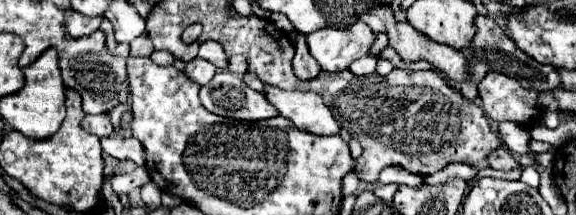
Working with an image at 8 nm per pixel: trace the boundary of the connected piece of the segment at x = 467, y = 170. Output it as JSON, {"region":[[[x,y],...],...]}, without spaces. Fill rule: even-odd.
{"region":[[[448,165],[446,169],[442,169],[440,173],[432,175],[432,177],[426,177],[424,181],[426,183],[444,183],[448,177],[462,177],[466,181],[474,179],[478,175],[478,169],[476,167],[470,167],[470,165]]]}

